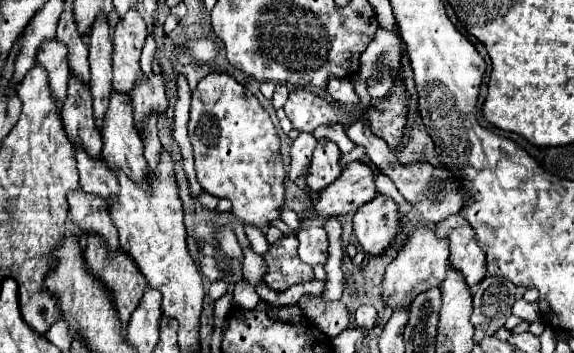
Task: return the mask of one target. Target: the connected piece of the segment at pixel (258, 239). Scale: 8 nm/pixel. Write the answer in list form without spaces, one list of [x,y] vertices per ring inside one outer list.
[[[245,225],[245,237],[247,237],[247,241],[251,243],[251,249],[253,249],[255,253],[259,253],[259,255],[265,255],[265,253],[267,253],[269,243],[267,243],[265,235],[261,233],[261,229],[251,227],[251,225]]]

